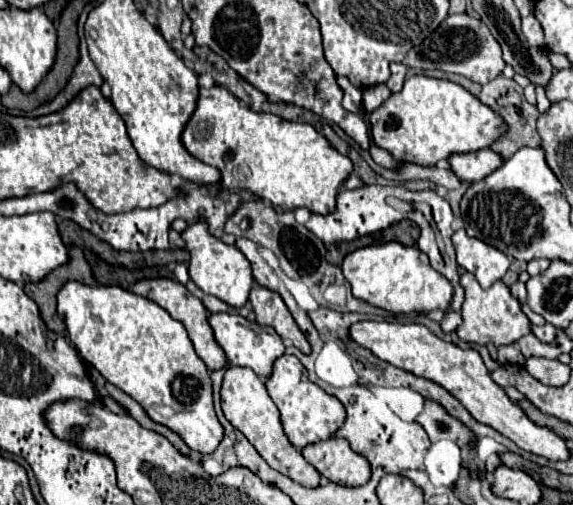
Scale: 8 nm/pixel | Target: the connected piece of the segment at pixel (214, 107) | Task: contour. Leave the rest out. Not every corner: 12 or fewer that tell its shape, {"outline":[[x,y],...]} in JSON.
{"outline":[[200,87],[182,131],[210,193],[334,211],[352,161],[314,127]]}

